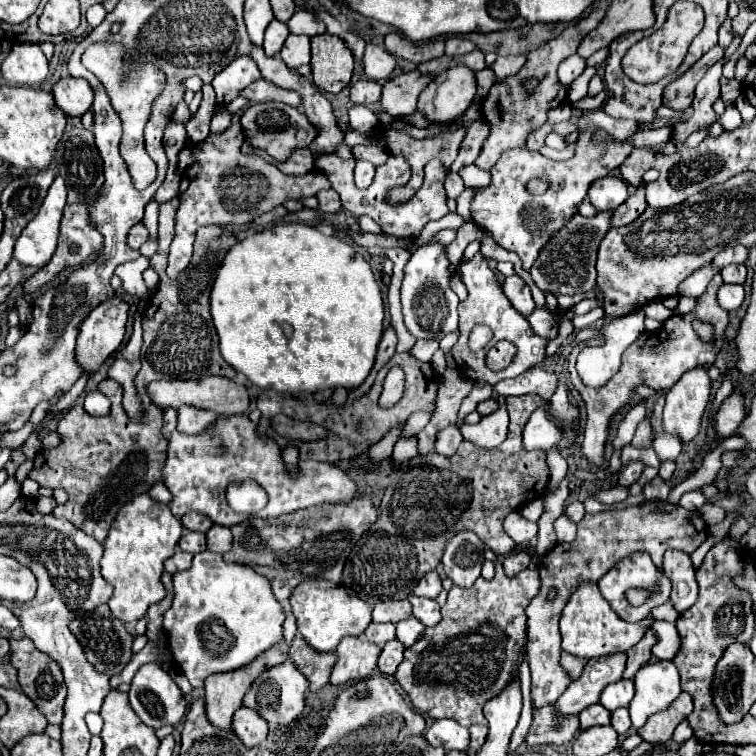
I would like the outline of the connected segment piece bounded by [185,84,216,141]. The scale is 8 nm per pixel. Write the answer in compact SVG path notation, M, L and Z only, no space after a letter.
M203 84L201 91L204 93L204 97L202 97L200 109L196 115L190 117L190 121L185 125L188 137L192 141L204 141L210 135L210 119L216 111L216 97L214 97L212 85Z

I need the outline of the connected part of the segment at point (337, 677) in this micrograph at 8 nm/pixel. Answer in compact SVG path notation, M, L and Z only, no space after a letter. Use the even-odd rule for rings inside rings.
M344 637L336 649L338 661L332 669L330 683L332 685L346 685L354 681L366 679L378 661L380 647L366 641L364 637Z

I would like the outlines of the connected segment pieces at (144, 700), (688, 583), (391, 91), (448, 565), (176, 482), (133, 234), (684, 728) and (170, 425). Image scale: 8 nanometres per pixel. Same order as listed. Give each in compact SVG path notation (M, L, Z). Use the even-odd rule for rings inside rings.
M146 663L138 669L130 683L130 705L136 711L136 715L152 729L160 729L164 725L176 725L184 713L186 713L186 701L180 691L180 687L174 683L170 673L162 669L158 663Z
M668 549L664 553L662 573L672 581L670 601L674 603L676 611L682 613L690 605L694 605L698 597L698 583L696 583L696 571L692 567L690 555L676 549Z
M418 71L402 73L384 83L382 97L380 97L380 109L384 113L390 113L392 117L398 115L410 115L416 111L416 101L420 91L426 87L426 83L432 77L420 75Z
M474 531L456 533L442 551L442 569L458 587L472 587L480 577L488 547Z
M230 415L218 417L214 427L208 427L206 433L186 435L174 431L168 443L168 459L162 469L164 485L174 495L170 509L176 517L182 517L188 511L198 511L210 517L212 523L232 527L236 523L246 521L246 515L234 513L226 503L226 487L234 481L254 479L258 481L270 501L268 505L252 513L252 517L278 517L284 513L294 513L298 509L322 505L322 503L350 503L360 495L358 485L336 465L320 463L320 461L298 461L296 479L290 477L288 465L280 457L280 449L272 439L262 439L256 433L256 425L248 419L248 415Z
M138 223L130 229L130 247L138 249L146 239L148 239L148 229L144 227L144 223Z
M682 721L678 727L676 727L676 731L674 731L674 735L672 735L672 741L674 743L684 743L686 739L690 739L694 735L694 731L690 729L690 723L688 721Z
M166 409L164 413L164 427L162 427L162 435L168 439L170 433L176 429L176 409Z

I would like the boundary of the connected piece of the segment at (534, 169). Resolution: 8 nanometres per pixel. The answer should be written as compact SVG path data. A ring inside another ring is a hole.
M594 125L586 131L580 133L580 141L576 145L576 155L570 161L559 163L552 159L544 157L538 151L528 151L528 149L510 149L506 153L500 155L500 159L496 161L496 165L492 167L492 183L486 189L478 189L472 201L472 221L476 225L480 225L480 229L486 229L494 241L498 245L502 245L508 251L516 251L518 257L522 259L522 267L524 271L528 271L532 267L532 263L536 261L542 245L546 245L546 241L550 241L550 237L554 237L554 233L558 233L558 229L562 229L562 225L566 221L570 221L570 217L574 217L578 213L578 205L584 201L588 187L596 181L602 179L606 175L610 175L616 167L620 167L620 163L624 161L624 157L630 153L632 145L594 145L590 141L594 133ZM532 177L546 177L550 181L550 189L544 195L530 195L526 191L526 183Z

